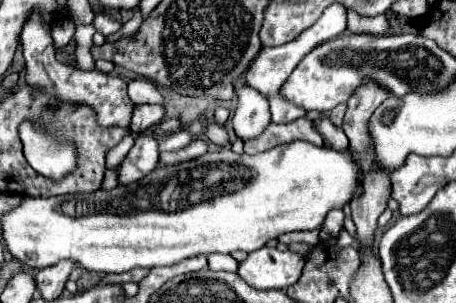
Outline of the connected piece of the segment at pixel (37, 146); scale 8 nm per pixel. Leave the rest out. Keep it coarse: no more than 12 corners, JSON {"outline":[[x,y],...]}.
{"outline":[[31,122],[19,134],[29,166],[51,180],[75,168],[75,148]]}

